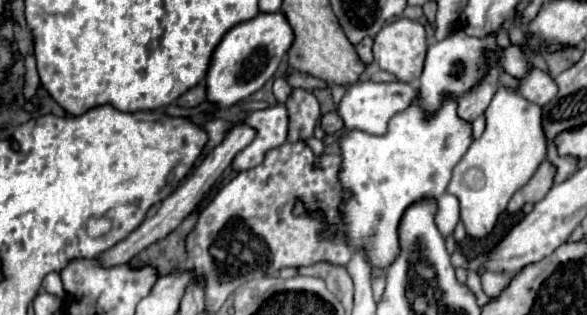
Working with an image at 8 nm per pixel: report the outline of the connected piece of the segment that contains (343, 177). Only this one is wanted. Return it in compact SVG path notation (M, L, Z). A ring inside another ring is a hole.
M444 96L442 106L434 114L426 114L420 108L418 98L414 98L414 102L406 110L402 110L390 118L388 132L384 136L372 136L362 130L346 130L338 140L340 150L342 150L342 164L340 164L338 180L340 180L340 186L350 192L350 196L346 200L342 200L338 206L340 222L328 224L322 230L322 236L328 240L332 240L334 236L340 236L344 240L344 244L352 246L354 250L366 252L366 262L372 268L386 270L400 254L398 226L400 226L404 212L408 210L408 206L430 198L430 200L436 200L436 204L438 204L434 222L436 222L440 234L444 238L448 238L454 232L458 218L460 218L458 216L458 198L448 192L448 182L452 178L454 166L460 162L460 158L466 154L468 146L472 144L472 124L462 120L458 116L456 108L458 108L458 102L452 96Z

